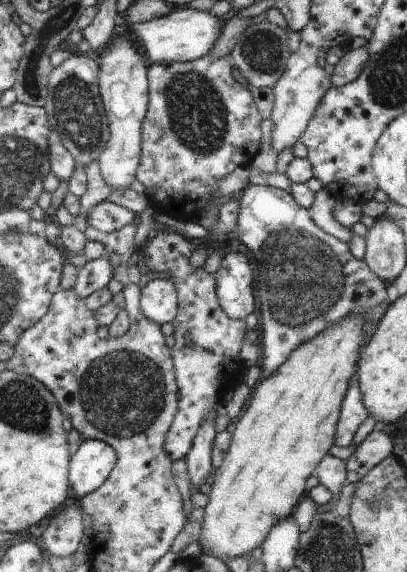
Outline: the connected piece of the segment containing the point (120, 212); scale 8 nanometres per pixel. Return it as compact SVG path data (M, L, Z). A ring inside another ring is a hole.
M106 200L92 207L87 217L92 226L107 234L114 233L137 219L137 213Z

